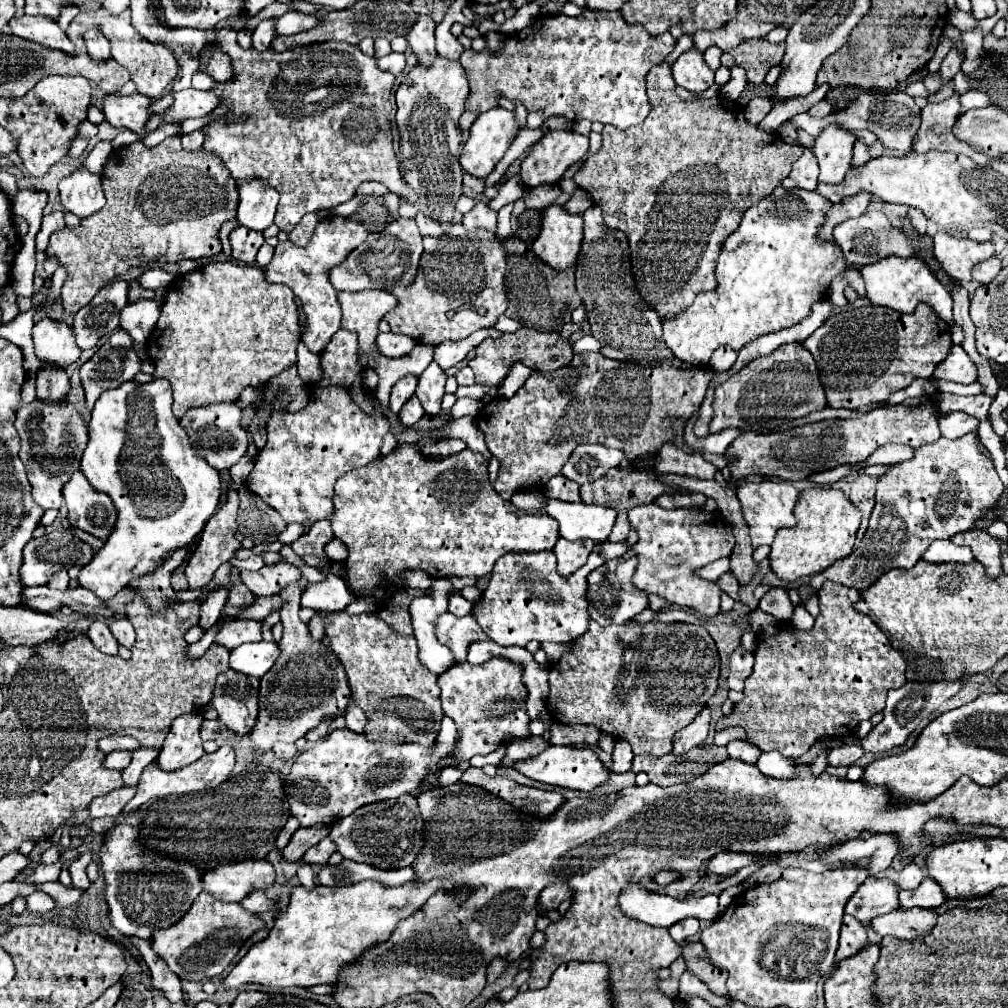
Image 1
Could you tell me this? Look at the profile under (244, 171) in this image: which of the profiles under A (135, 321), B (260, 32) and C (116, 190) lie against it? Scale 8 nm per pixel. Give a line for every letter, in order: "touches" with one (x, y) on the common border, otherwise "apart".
A: apart
B: touches (258, 50)
C: touches (222, 165)

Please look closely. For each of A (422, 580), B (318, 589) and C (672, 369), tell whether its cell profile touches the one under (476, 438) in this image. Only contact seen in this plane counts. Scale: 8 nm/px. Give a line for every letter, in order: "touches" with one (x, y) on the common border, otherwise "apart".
A: apart
B: apart
C: touches (483, 437)

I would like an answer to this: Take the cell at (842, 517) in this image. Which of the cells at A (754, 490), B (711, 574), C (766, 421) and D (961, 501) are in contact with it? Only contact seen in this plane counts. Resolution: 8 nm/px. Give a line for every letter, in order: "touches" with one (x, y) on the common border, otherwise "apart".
A: touches (788, 526)
B: apart
C: apart
D: touches (836, 561)

